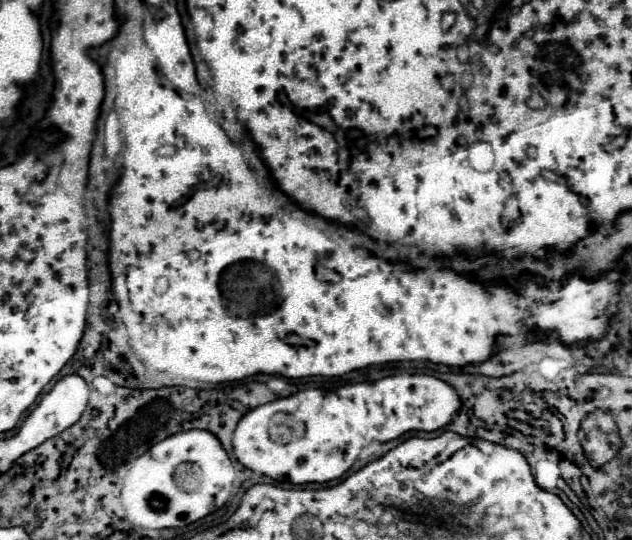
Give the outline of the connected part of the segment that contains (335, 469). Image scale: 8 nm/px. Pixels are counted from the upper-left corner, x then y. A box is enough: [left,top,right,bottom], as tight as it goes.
[233,374,461,484]

